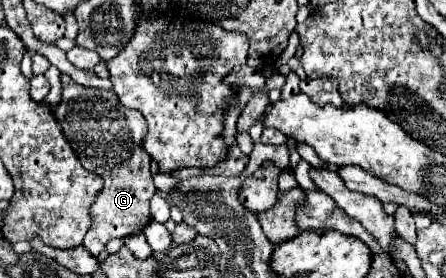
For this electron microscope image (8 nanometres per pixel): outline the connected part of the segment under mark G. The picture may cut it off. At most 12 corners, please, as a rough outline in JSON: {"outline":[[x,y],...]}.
{"outline":[[63,87],[55,117],[105,181],[83,247],[141,233],[147,121],[113,91]]}

